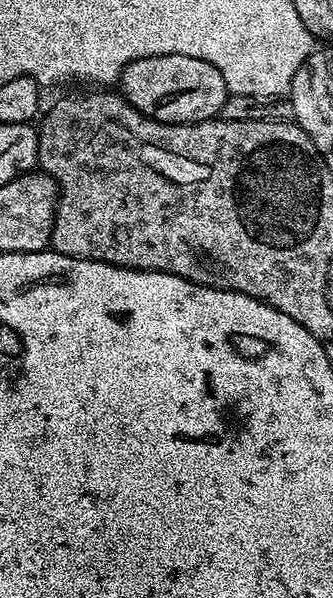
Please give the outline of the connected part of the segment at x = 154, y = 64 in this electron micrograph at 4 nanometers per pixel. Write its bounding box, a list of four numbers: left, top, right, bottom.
[120,55,228,125]

